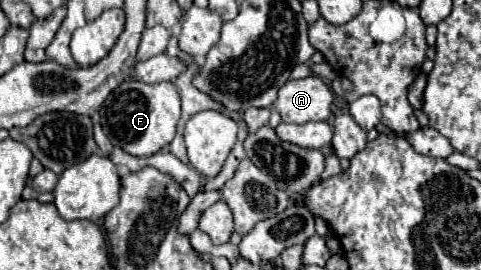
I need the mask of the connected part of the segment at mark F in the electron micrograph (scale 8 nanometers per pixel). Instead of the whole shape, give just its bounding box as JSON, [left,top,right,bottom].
[100,80,180,156]

